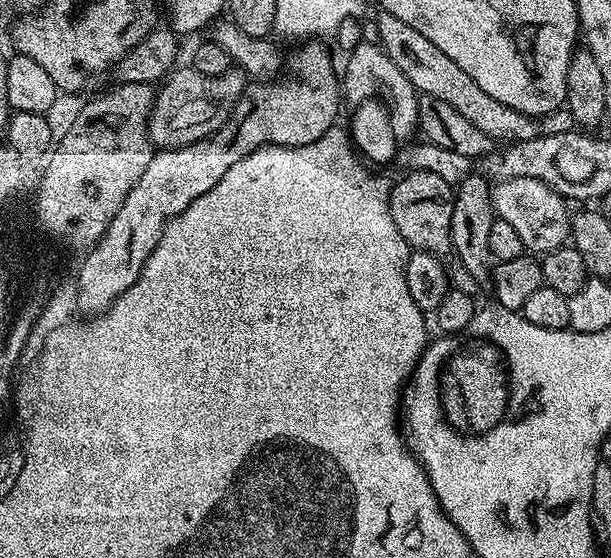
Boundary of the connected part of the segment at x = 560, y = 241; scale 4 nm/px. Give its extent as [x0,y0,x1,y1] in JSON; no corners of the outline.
[492,177,570,256]

